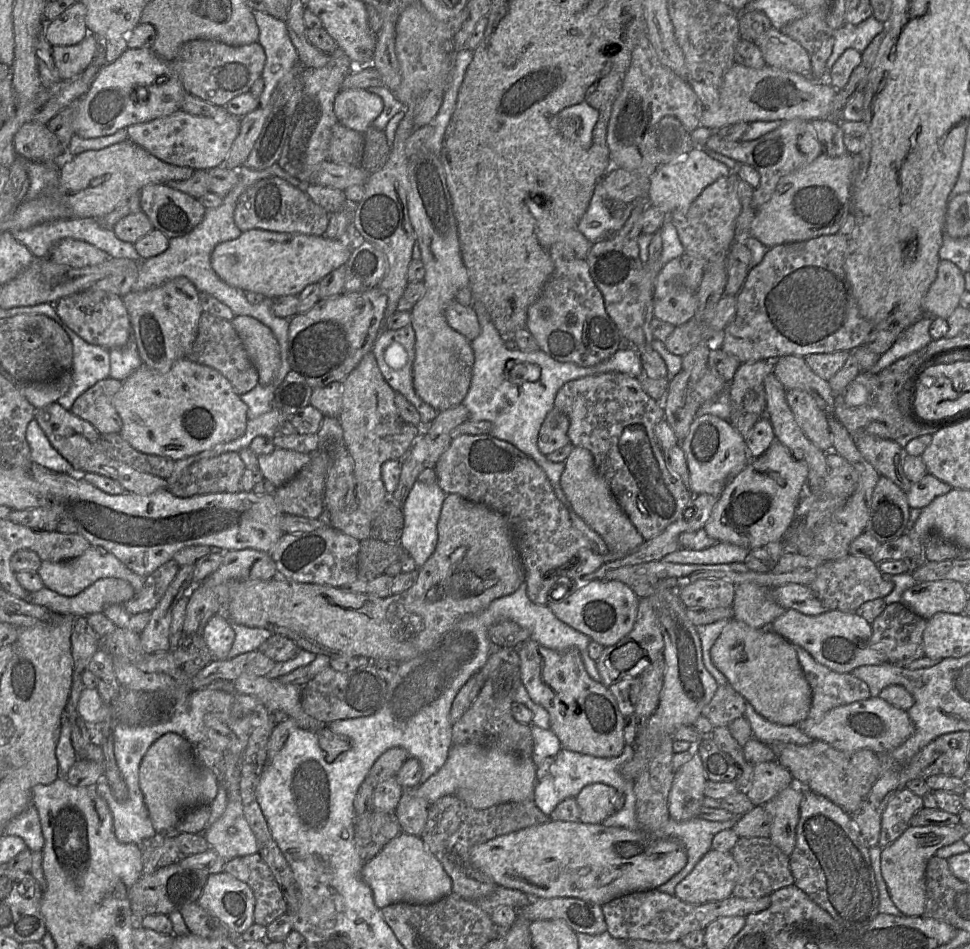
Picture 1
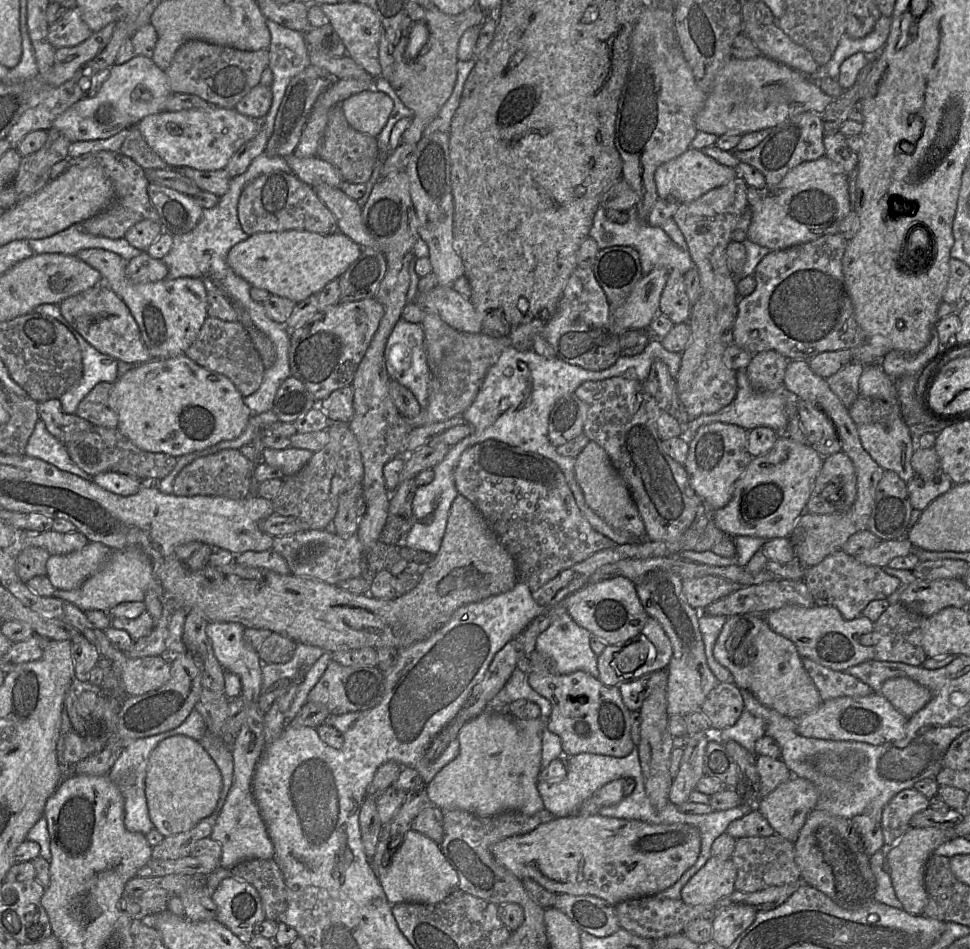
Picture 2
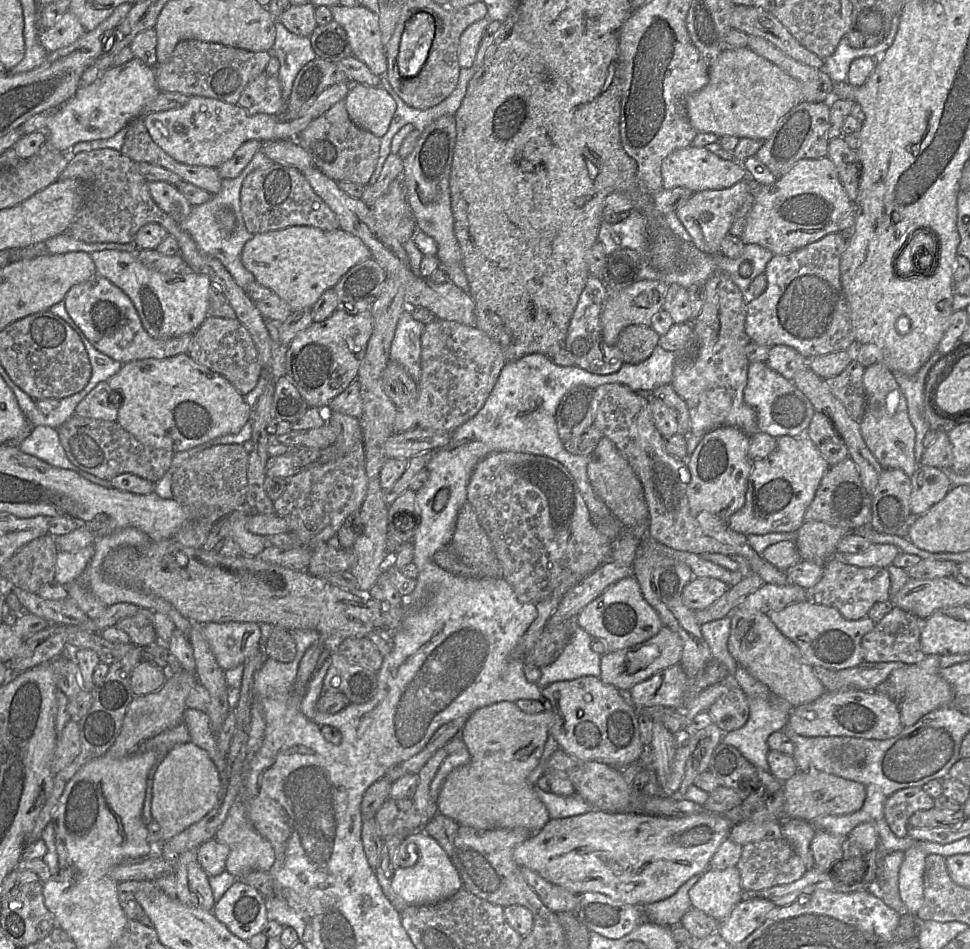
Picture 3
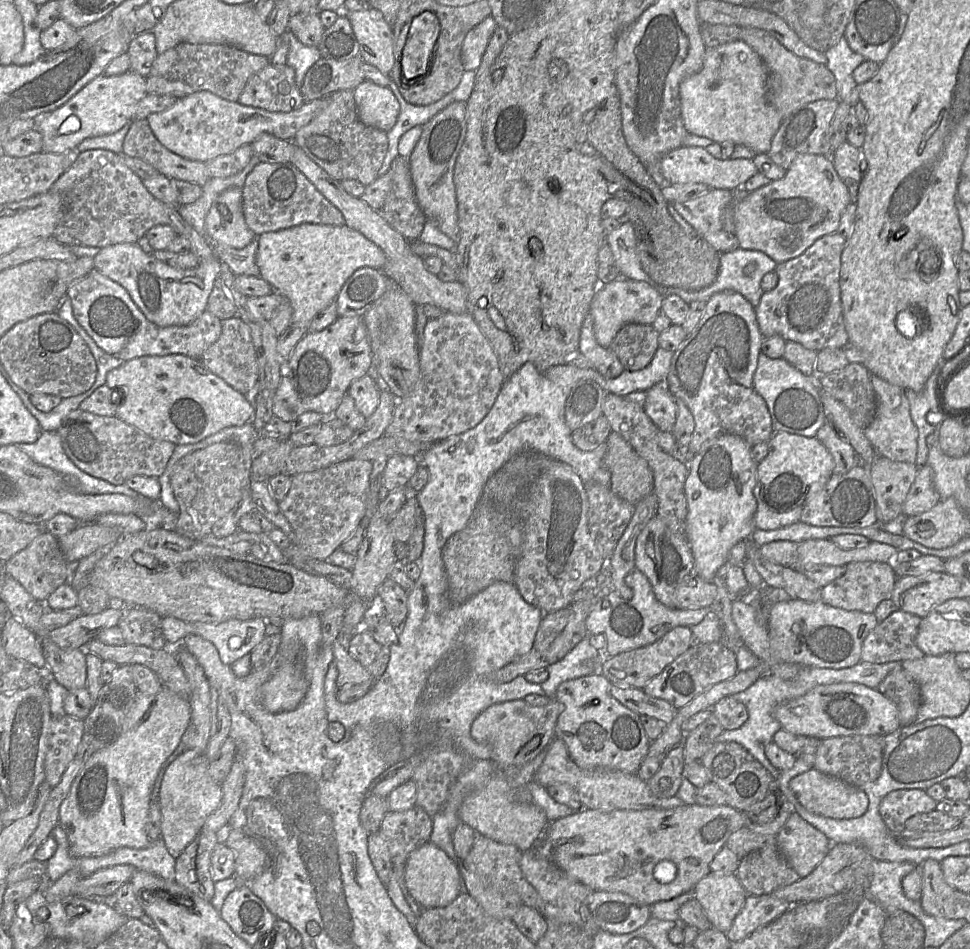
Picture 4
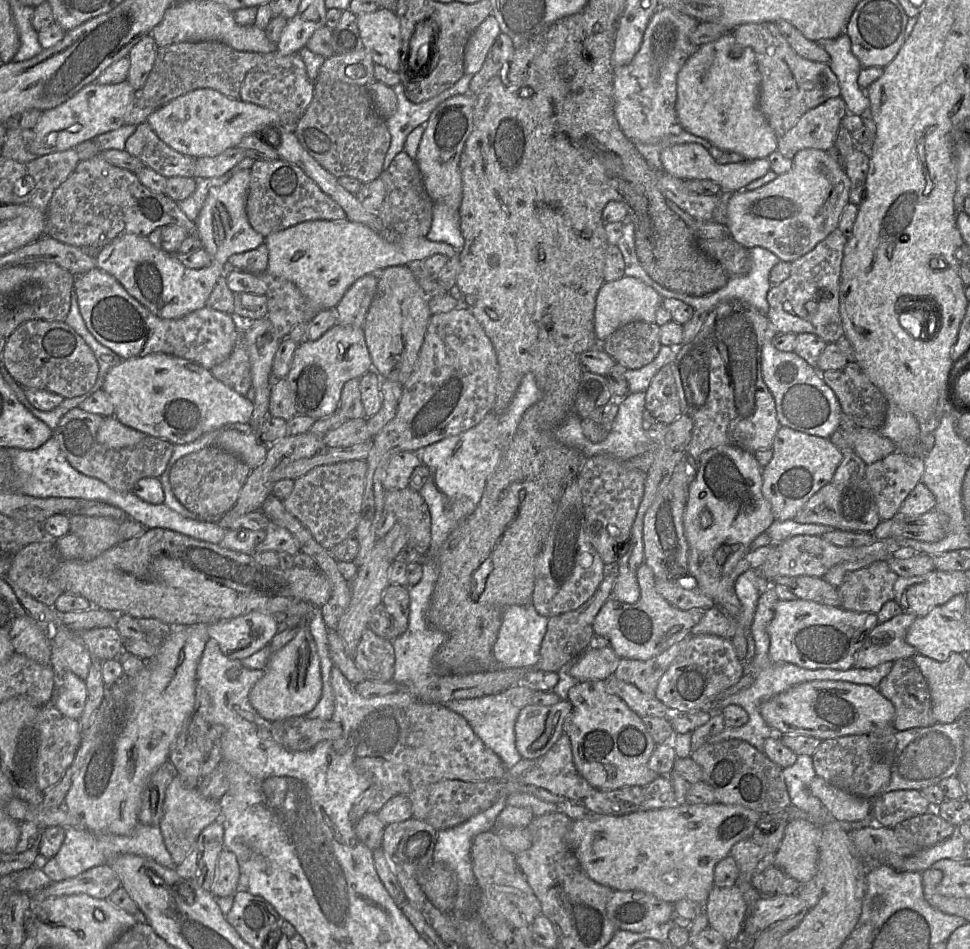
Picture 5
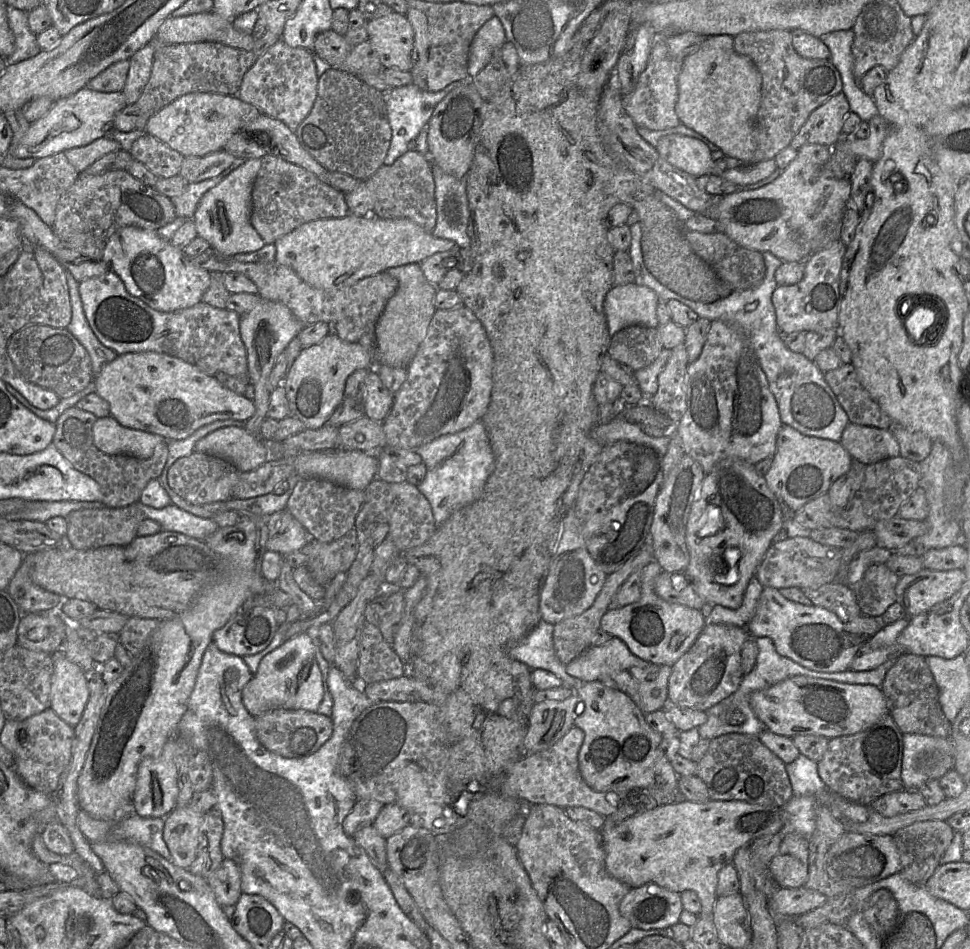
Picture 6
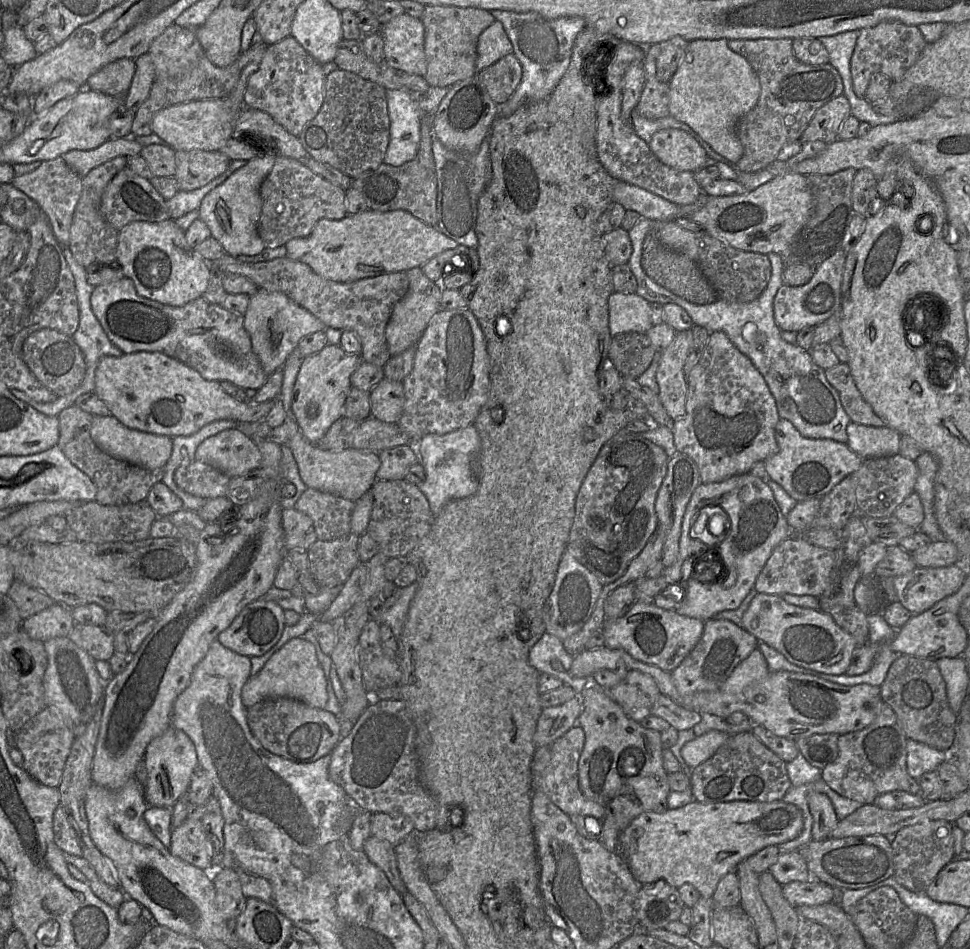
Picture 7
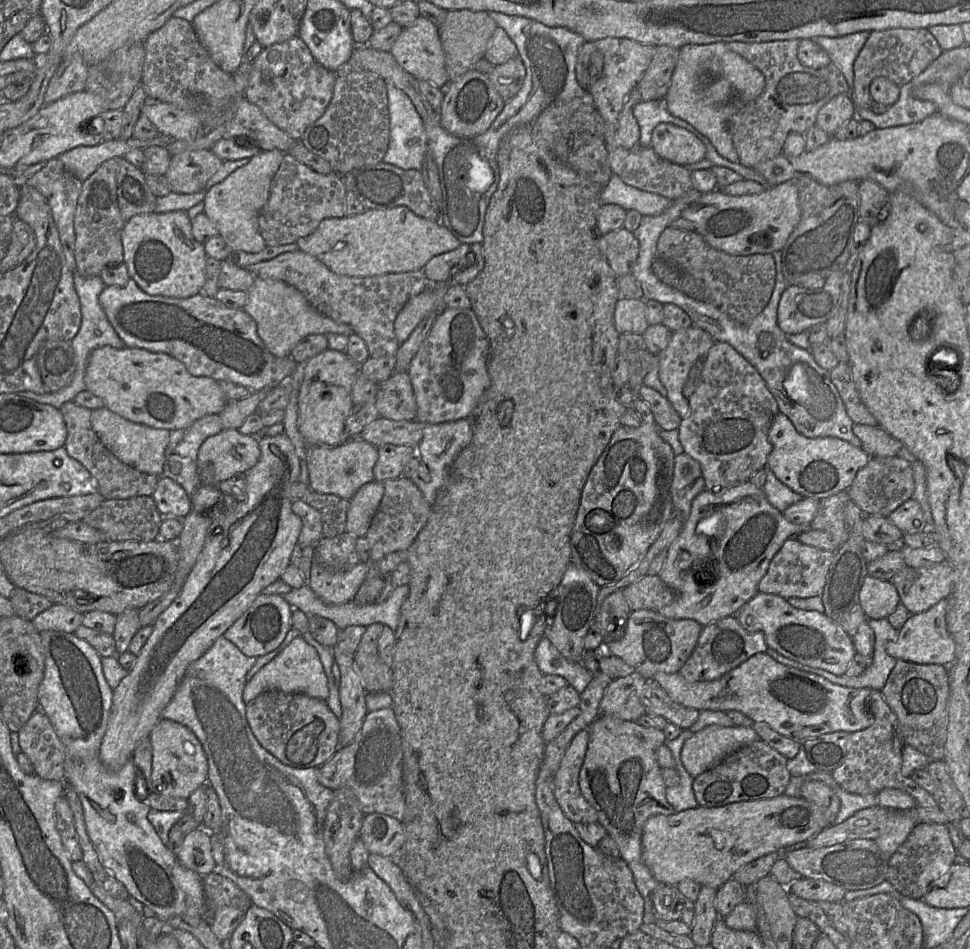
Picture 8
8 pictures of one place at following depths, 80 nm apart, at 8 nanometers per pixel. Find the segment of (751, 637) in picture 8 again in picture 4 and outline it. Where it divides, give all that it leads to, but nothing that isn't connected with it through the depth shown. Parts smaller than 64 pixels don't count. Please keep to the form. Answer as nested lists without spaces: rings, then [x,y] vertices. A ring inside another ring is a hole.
[[[721,642],[694,643],[645,687],[644,692],[662,699],[679,710],[713,685],[729,680],[738,673],[736,654]]]

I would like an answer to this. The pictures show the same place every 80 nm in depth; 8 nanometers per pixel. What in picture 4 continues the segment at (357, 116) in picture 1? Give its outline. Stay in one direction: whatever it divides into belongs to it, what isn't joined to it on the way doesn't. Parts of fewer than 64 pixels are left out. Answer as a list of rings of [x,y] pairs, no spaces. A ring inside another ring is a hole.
[[[364,80],[353,89],[359,120],[366,126],[388,132],[396,123],[400,105],[393,92]]]

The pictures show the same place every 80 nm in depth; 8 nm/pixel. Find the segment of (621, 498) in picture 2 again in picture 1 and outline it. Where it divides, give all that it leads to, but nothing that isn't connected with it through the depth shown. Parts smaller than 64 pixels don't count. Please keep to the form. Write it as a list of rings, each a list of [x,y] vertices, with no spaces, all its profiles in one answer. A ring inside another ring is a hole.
[[[573,447],[564,464],[560,485],[565,496],[576,514],[603,538],[608,549],[627,552],[640,546],[645,541],[643,536],[619,505],[606,480],[597,471],[591,452],[582,447]]]

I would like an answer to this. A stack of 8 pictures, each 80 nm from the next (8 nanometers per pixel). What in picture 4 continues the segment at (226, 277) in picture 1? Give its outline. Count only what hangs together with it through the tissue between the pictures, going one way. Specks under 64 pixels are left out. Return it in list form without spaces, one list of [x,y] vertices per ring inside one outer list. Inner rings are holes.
[[[302,223],[284,230],[263,233],[256,237],[258,249],[256,265],[259,276],[267,281],[275,292],[287,298],[293,308],[292,324],[309,329],[313,318],[335,302],[346,280],[359,268],[381,270],[386,262],[384,252],[360,232],[343,226]]]

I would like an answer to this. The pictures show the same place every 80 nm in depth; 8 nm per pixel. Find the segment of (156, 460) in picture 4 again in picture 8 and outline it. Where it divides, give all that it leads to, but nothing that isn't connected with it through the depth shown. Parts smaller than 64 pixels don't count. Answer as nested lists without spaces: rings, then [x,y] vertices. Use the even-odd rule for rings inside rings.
[[[74,401],[64,403],[59,410],[67,428],[67,438],[63,447],[71,458],[80,462],[97,480],[98,493],[105,500],[127,499],[134,496],[152,496],[160,477],[140,472],[123,463],[112,454],[93,431],[91,425],[92,410],[79,406]]]

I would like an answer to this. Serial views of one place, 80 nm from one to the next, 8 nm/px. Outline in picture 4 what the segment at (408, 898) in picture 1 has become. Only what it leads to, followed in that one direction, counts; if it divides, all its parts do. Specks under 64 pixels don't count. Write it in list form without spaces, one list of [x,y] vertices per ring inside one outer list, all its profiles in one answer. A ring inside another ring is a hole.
[[[430,841],[408,855],[404,881],[409,893],[422,908],[447,906],[462,892],[462,879],[457,863]]]

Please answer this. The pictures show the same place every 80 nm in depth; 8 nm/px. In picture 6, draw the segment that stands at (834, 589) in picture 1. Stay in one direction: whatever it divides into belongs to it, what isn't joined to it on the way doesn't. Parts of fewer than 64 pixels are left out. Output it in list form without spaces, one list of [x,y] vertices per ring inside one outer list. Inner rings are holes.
[[[885,564],[870,566],[863,577],[855,584],[849,585],[853,588],[861,613],[866,616],[880,618],[887,608],[896,601],[895,586],[899,576],[893,573]]]

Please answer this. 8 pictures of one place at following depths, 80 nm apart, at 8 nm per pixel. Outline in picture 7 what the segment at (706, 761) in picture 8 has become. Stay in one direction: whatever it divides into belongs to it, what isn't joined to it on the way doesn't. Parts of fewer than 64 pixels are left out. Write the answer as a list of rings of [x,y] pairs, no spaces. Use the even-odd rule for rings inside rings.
[[[711,730],[697,736],[682,747],[683,759],[691,769],[694,769],[712,757],[729,736],[729,734],[718,730]]]

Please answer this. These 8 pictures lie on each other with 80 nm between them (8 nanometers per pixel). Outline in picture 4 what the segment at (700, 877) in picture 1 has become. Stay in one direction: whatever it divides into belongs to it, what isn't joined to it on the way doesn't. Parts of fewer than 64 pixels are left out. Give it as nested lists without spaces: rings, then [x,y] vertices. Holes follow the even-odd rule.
[[[710,872],[693,889],[693,899],[697,900],[705,911],[712,928],[727,933],[748,896],[736,874],[722,875]]]

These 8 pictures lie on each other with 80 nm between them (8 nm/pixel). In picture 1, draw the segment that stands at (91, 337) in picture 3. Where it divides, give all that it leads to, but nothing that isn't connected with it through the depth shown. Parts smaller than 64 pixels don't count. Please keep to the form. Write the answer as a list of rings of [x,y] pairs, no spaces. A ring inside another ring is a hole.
[[[81,291],[55,303],[55,311],[75,334],[89,344],[106,349],[122,348],[132,336],[132,326],[123,297],[104,291]]]

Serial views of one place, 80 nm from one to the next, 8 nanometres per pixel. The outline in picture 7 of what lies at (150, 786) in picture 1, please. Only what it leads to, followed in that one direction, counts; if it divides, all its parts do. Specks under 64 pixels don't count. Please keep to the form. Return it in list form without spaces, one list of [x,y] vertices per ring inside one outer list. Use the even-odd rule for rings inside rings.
[[[186,819],[179,827],[171,831],[170,852],[201,870],[213,871],[211,845],[201,820]]]

